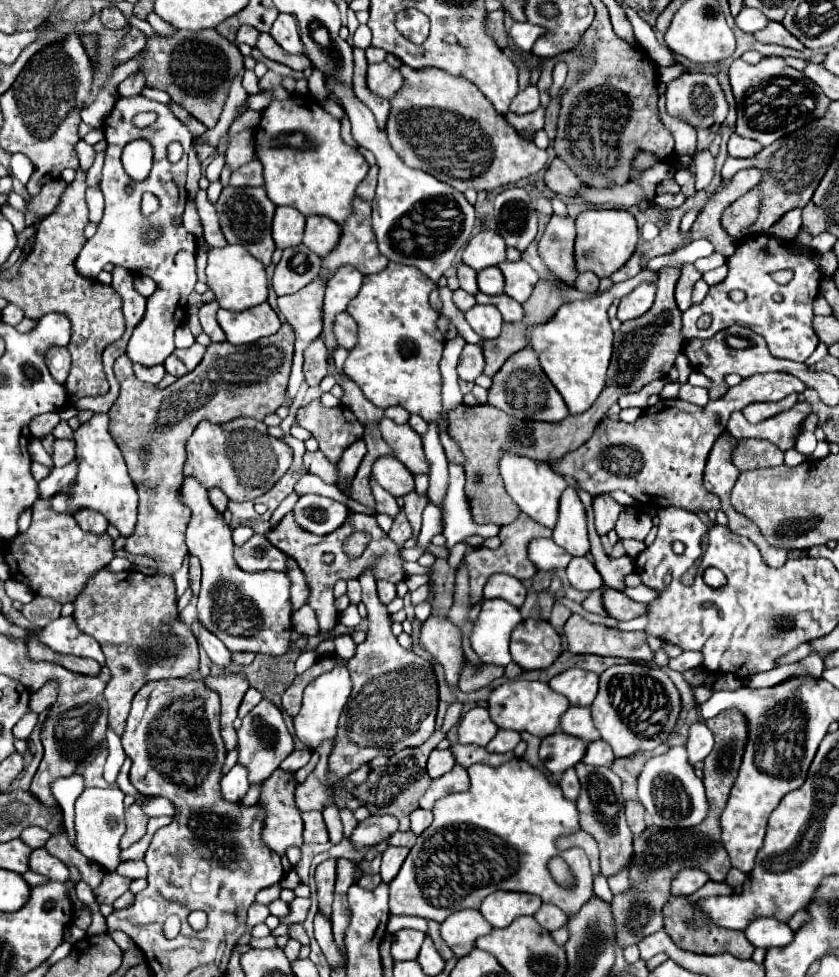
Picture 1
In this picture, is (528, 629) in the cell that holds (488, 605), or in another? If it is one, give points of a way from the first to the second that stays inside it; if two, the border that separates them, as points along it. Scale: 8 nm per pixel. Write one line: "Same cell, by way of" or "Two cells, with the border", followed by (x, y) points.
Two cells, with the border (512, 660), (512, 656), (510, 653), (511, 634), (513, 633), (513, 630), (521, 622), (523, 622), (524, 619)

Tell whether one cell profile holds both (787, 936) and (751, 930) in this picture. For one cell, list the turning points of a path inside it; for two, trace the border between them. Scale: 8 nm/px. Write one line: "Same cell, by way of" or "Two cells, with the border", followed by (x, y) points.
Same cell, by way of (768, 936)

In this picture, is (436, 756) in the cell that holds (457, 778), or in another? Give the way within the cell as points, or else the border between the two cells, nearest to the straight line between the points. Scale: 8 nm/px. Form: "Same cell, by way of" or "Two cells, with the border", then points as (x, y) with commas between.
Two cells, with the border (432, 779), (437, 779), (441, 776), (444, 776), (445, 774), (447, 774), (447, 772), (450, 772), (453, 769), (453, 766), (455, 766), (456, 763)

